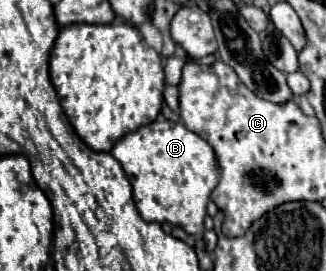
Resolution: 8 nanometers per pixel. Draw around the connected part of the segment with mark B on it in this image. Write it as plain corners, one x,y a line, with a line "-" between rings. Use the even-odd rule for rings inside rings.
153,121
129,133
111,149
133,183
133,199
147,223
171,223
189,235
205,231
203,219
213,187
219,183
221,165
209,143
193,135
183,123

